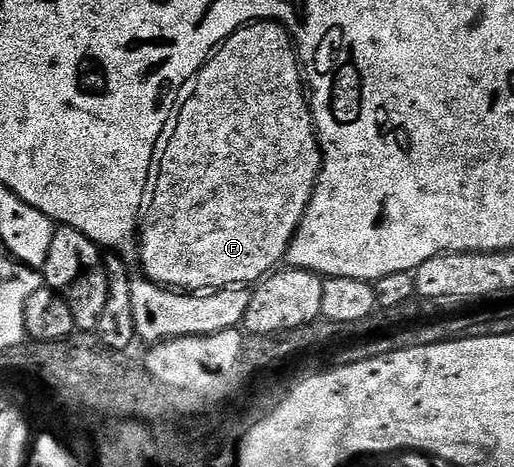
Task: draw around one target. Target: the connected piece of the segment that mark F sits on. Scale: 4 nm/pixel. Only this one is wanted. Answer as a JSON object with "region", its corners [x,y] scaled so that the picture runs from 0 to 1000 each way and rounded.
{"region":[[[500,43],[473,51],[401,126],[368,193],[364,210],[362,203],[348,208],[319,266],[319,283],[311,283],[311,300],[304,300],[288,394],[276,403],[276,454],[268,478],[272,516],[265,537],[267,550],[276,550],[274,585],[304,610],[348,625],[422,625],[442,617],[479,617],[508,604],[551,567],[556,533],[580,495],[611,398],[619,392],[619,373],[626,364],[626,315],[619,310],[611,242],[603,236],[591,152],[580,128],[580,109],[572,105],[572,84],[543,47]]]}

